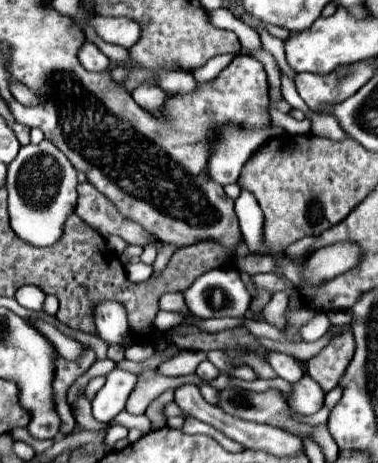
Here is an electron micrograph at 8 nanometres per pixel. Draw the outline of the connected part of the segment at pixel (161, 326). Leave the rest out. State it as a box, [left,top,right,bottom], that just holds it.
[154,312,182,332]

